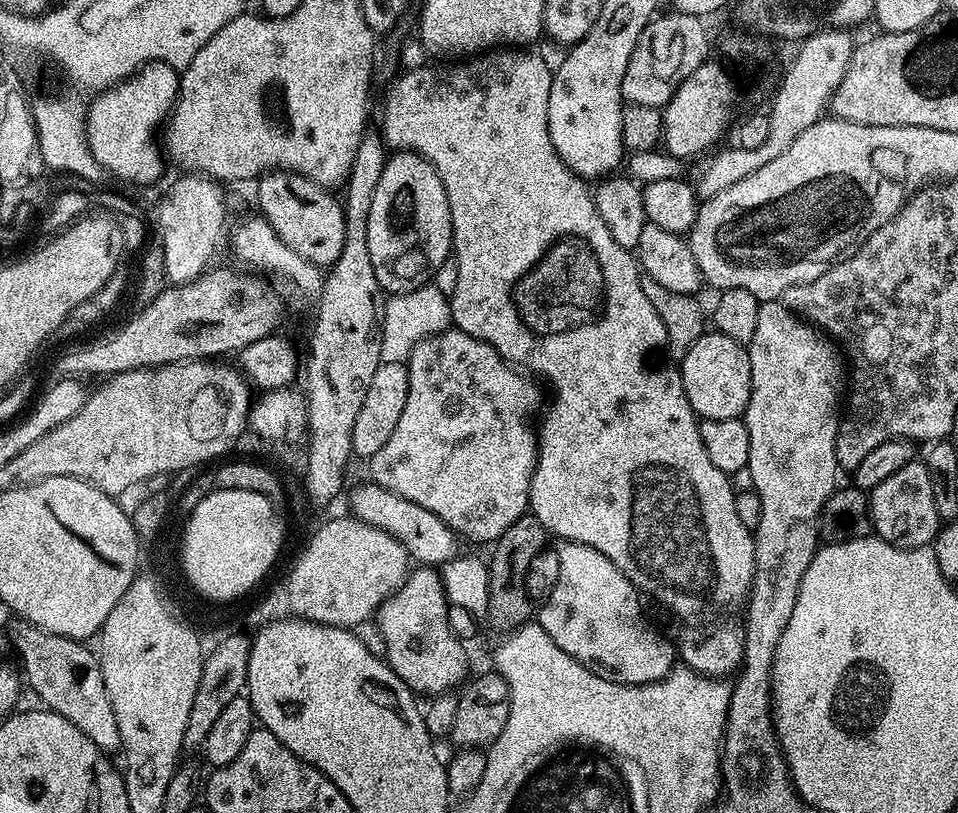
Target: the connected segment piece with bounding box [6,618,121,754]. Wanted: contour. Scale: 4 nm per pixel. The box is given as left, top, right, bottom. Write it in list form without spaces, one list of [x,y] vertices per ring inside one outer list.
[[[12,618],[6,629],[6,635],[14,652],[20,655],[19,667],[22,669],[23,679],[32,687],[32,692],[41,700],[43,707],[49,712],[56,712],[62,718],[74,722],[94,746],[98,746],[105,754],[119,753],[120,731],[118,730],[118,718],[114,718],[114,706],[110,706],[110,694],[106,694],[106,682],[102,678],[100,669],[100,658],[95,651],[87,647],[87,643],[79,640],[71,640],[58,634],[50,634],[38,626],[34,626],[29,620]]]

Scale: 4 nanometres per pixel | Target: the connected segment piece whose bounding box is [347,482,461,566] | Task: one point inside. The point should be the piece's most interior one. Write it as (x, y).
(429, 542)

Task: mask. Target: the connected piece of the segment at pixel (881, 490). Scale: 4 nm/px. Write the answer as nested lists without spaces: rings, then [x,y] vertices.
[[[919,459],[912,460],[906,466],[902,466],[902,470],[894,470],[894,474],[890,474],[890,478],[878,482],[878,486],[874,486],[868,496],[868,514],[872,518],[875,535],[880,539],[899,548],[929,547],[940,533],[942,521],[934,506],[934,486],[930,482],[930,470],[927,463],[921,462]]]

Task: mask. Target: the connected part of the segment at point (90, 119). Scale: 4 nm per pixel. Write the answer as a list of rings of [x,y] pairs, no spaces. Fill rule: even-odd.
[[[150,61],[113,88],[99,93],[86,108],[88,149],[105,173],[113,172],[132,184],[152,184],[164,172],[165,157],[157,139],[162,125],[176,106],[180,72],[166,62]]]

